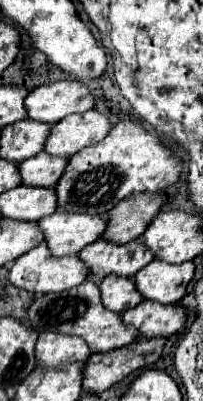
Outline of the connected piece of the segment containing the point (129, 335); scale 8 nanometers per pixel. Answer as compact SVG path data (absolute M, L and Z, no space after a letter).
M89 279L73 289L35 297L27 307L27 323L37 333L55 331L61 335L81 337L93 353L107 353L107 351L119 349L127 343L133 343L139 337L139 331L123 325L121 315L115 315L113 311L107 311L103 307L103 303L99 301L99 287Z

